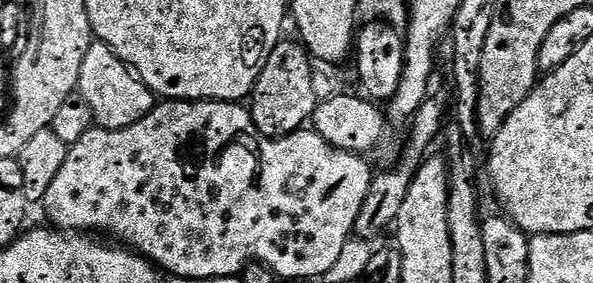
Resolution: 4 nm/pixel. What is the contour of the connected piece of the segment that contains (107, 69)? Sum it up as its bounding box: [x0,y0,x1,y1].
[77,42,156,130]

